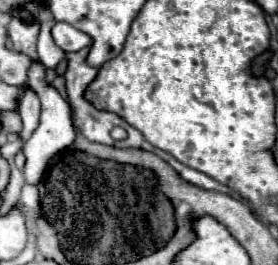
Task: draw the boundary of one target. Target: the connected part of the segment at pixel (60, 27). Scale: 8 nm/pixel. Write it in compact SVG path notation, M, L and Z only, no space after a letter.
M54 23L52 37L62 51L78 51L90 45L90 37L86 37L86 33L78 31L70 23Z

